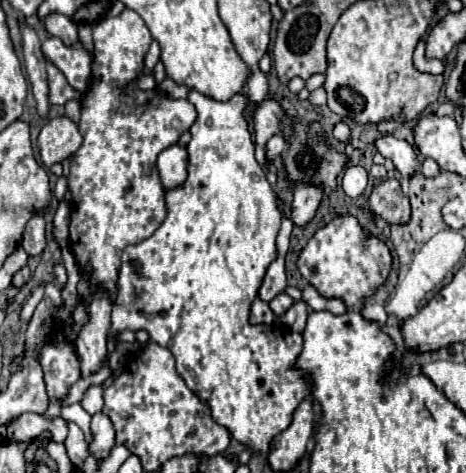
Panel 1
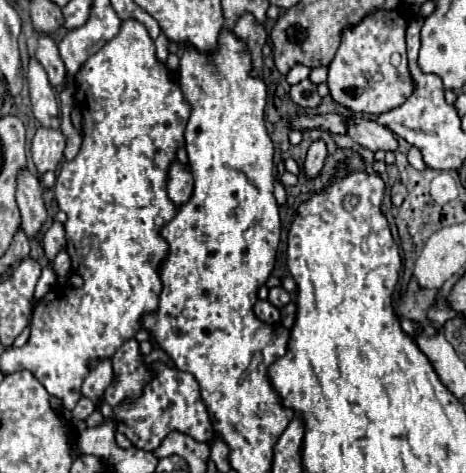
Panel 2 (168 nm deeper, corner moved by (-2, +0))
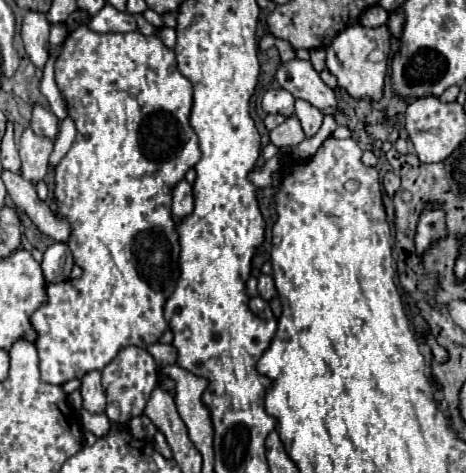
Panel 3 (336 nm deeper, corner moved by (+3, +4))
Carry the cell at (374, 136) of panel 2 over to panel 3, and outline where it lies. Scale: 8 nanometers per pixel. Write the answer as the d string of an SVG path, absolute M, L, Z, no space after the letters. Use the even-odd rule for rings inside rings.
M292 59L288 63L282 63L276 71L276 81L296 99L308 101L324 115L340 113L336 93L320 79L320 75L314 71L310 61Z

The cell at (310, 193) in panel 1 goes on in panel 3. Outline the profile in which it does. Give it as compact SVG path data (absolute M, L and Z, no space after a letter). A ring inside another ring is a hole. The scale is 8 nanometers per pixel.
M296 101L296 111L294 115L300 119L302 129L306 133L306 139L314 137L322 125L322 113L318 109L314 109L308 101Z

